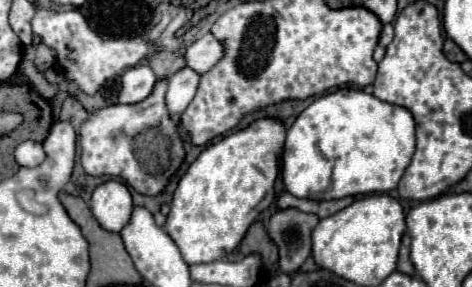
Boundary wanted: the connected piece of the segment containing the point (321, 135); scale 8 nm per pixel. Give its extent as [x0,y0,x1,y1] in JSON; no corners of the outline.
[282,88,414,200]

